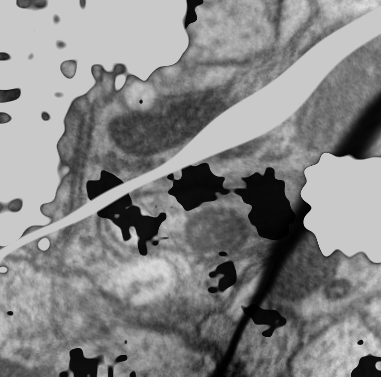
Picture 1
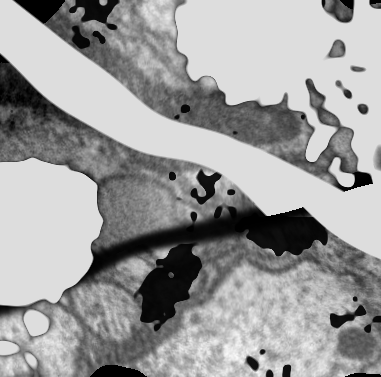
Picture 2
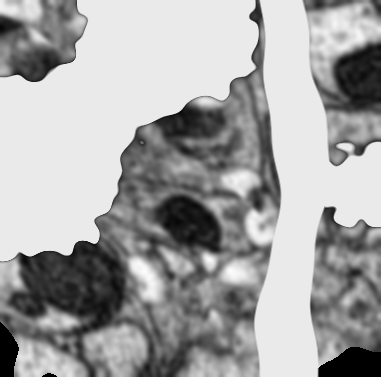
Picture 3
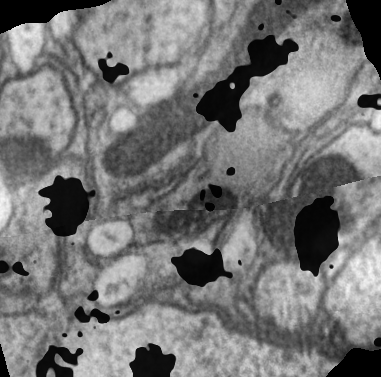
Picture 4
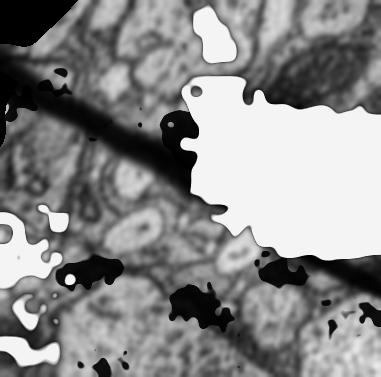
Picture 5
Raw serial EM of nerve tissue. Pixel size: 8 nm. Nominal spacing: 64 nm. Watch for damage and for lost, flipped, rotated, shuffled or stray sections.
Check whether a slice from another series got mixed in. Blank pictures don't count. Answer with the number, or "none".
none

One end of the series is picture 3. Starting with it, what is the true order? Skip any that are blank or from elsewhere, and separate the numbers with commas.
3, 5, 1, 4, 2

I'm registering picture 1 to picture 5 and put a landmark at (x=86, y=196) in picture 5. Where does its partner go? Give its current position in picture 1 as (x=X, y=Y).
(x=85, y=232)

